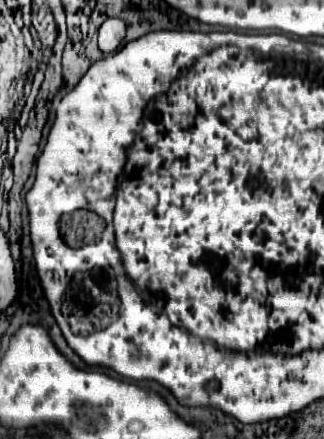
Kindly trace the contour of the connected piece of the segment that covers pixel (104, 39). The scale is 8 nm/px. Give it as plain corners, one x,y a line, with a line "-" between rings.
108,18
100,26
100,34
98,34
100,52
114,52
122,44
124,36
126,36
124,22
120,18

